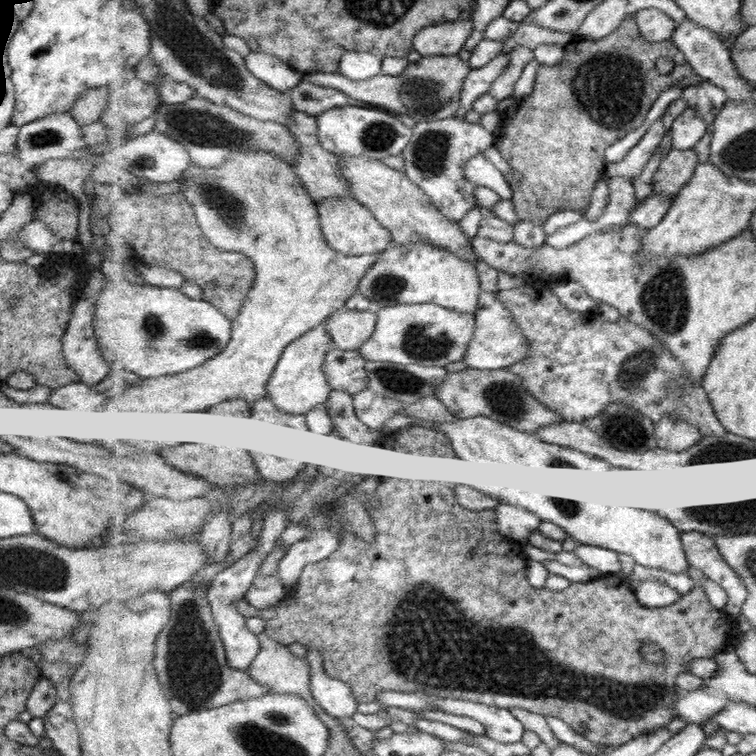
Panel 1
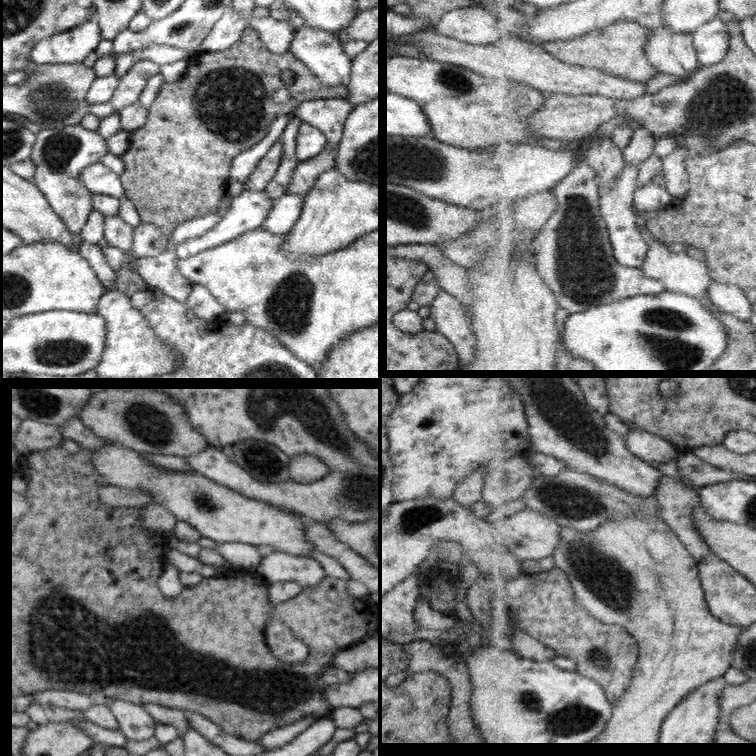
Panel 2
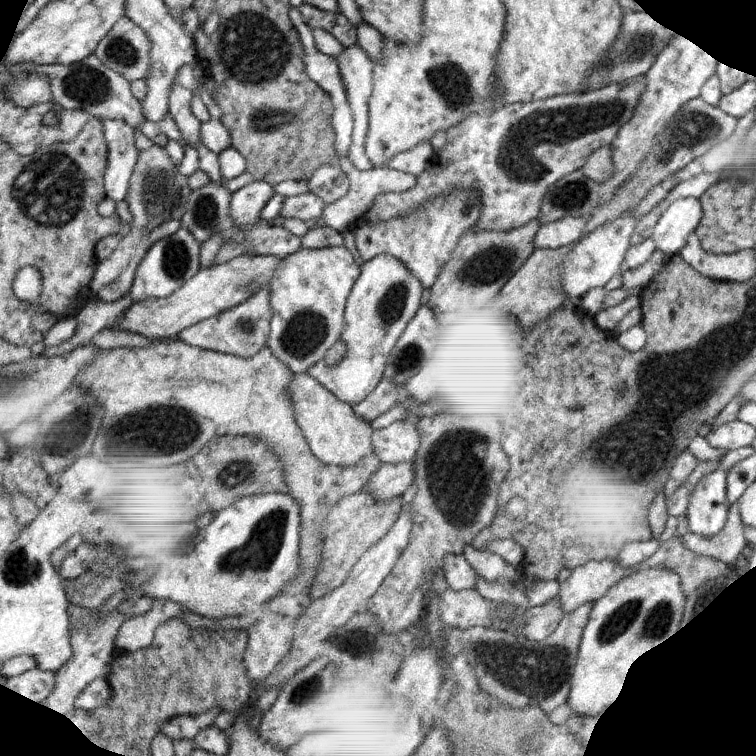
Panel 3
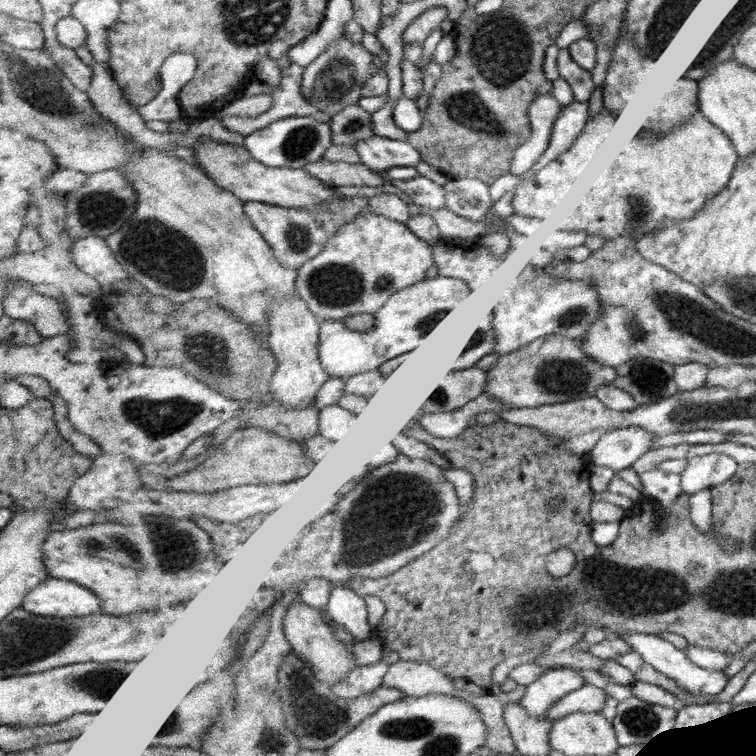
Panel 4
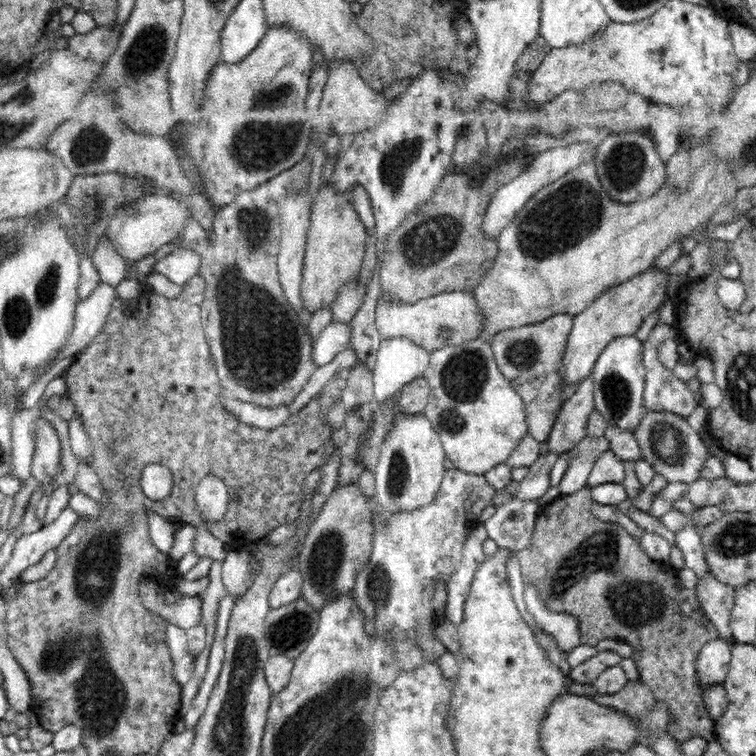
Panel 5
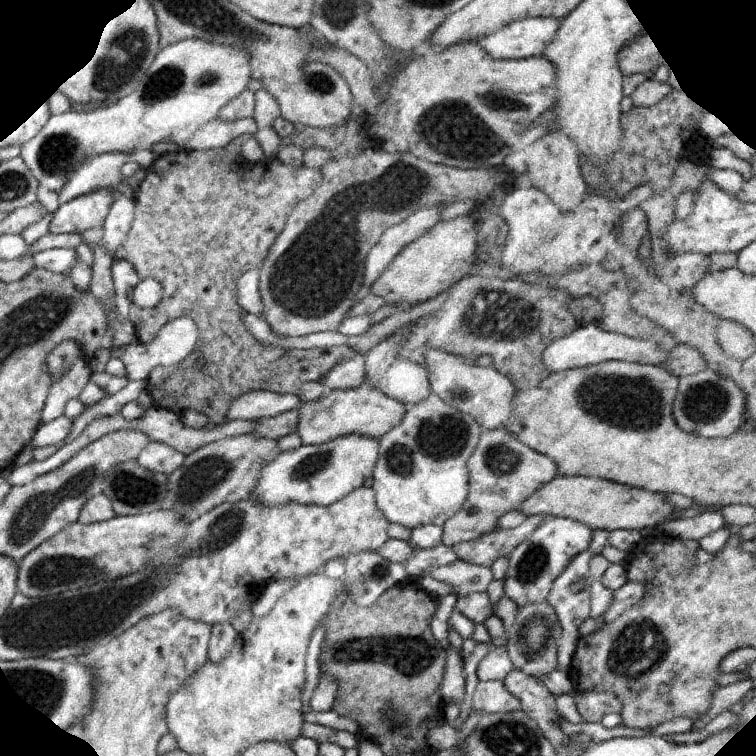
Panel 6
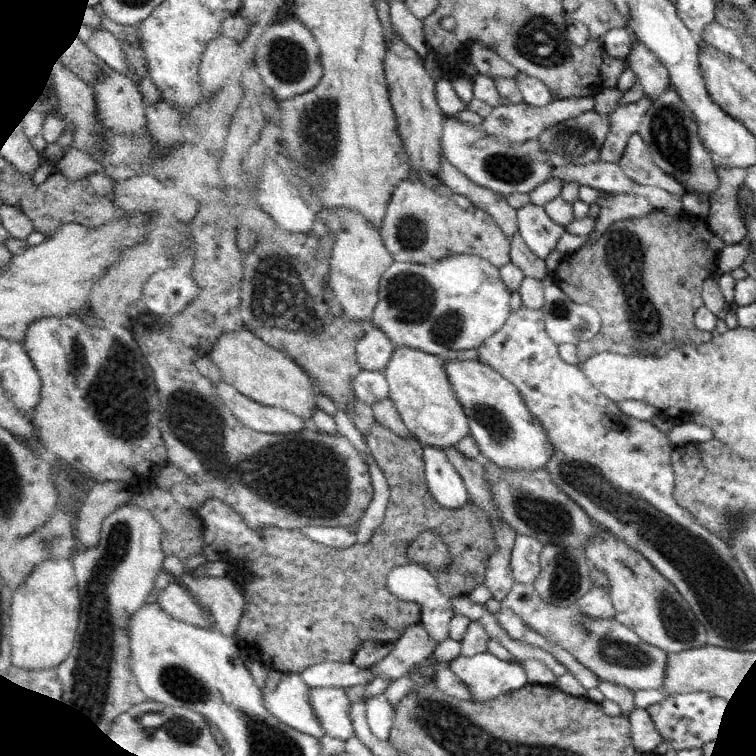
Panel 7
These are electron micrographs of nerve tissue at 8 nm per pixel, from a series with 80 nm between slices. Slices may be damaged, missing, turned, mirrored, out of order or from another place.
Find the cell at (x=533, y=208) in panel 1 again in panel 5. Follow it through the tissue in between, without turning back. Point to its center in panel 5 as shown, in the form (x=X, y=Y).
(x=590, y=570)

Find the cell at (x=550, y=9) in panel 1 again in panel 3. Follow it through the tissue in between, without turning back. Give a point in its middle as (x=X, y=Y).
(x=172, y=46)

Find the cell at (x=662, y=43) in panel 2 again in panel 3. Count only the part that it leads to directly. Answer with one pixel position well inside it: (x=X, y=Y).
(x=392, y=479)

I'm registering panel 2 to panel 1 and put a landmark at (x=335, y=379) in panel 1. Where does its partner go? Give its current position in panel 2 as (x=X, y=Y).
(x=722, y=1)

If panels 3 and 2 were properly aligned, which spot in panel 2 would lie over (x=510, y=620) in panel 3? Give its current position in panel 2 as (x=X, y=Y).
(x=619, y=225)

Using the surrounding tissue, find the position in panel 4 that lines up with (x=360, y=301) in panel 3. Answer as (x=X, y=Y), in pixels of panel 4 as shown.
(x=404, y=299)

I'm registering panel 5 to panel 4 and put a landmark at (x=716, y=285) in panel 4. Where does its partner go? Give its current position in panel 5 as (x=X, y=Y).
(x=360, y=726)

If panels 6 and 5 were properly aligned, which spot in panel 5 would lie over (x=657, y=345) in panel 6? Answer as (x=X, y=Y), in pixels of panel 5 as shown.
(x=550, y=156)

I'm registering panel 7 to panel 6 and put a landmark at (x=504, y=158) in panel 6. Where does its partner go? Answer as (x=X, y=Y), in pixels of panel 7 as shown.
(x=129, y=335)

